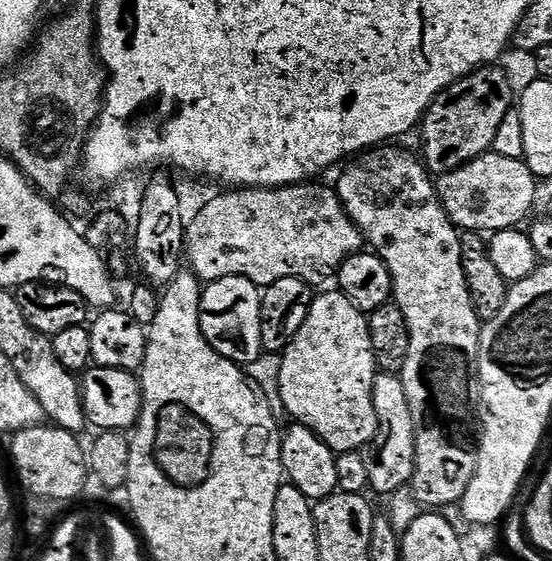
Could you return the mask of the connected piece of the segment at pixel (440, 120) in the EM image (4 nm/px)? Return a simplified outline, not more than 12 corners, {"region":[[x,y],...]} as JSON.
{"region":[[473,69],[437,96],[418,135],[446,174],[491,151],[518,98],[507,72]]}

